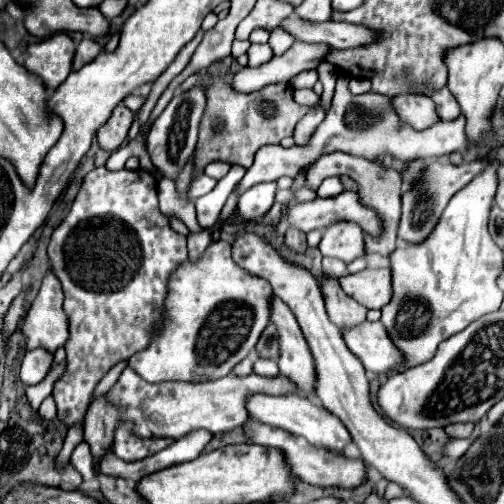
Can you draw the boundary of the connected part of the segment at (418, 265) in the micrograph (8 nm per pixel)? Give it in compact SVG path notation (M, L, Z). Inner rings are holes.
M490 164L450 198L428 240L396 248L388 256L394 294L382 308L382 324L406 356L408 364L398 370L430 360L440 342L462 332L480 316L496 312L502 304L502 290L496 284L502 270L502 250L488 234L488 212L498 180L496 168L496 164Z

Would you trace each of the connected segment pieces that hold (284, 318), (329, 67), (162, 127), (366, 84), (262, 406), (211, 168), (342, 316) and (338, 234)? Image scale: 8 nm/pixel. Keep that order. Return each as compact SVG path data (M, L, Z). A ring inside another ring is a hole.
M276 296L270 300L270 322L276 324L280 336L280 374L294 380L298 388L306 392L306 396L312 396L316 374L310 348L304 340L304 334L300 332L296 318L292 316L292 310L288 310L288 306Z
M328 62L320 63L316 70L319 75L319 81L323 85L323 93L320 97L320 101L325 109L325 113L327 114L331 107L331 101L333 98L335 84L338 77L338 70L334 65Z
M196 84L188 92L178 92L170 100L170 104L164 108L164 112L156 118L156 122L152 124L150 134L148 134L148 154L150 154L152 162L154 162L154 166L166 178L174 180L178 170L180 170L180 166L186 164L188 156L196 148L198 128L200 128L200 120L204 116L204 108L206 108L206 86Z
M353 77L349 83L349 90L354 95L369 92L371 90L371 82L368 80L368 78Z
M254 394L248 400L248 412L252 418L282 428L294 436L304 436L312 446L316 448L326 448L332 452L342 452L352 440L348 428L332 414L328 412L318 400L310 400L300 394L286 394L286 396L268 396L268 394Z
M214 162L214 164L208 164L204 168L204 174L210 176L210 178L214 178L214 180L220 180L220 178L226 176L228 170L230 170L230 164L228 162Z
M322 278L322 294L326 300L326 312L330 320L342 330L362 324L366 320L366 308L360 306L356 300L346 296L334 278Z
M354 222L332 224L324 230L318 248L322 256L338 258L344 264L350 264L352 260L364 256L364 232Z

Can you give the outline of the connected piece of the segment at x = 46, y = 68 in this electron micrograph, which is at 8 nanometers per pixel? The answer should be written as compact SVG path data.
M54 34L28 48L26 70L40 76L48 90L58 88L72 72L76 44L68 34Z

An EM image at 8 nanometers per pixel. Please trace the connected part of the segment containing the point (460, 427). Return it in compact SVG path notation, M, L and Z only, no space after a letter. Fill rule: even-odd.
M452 424L452 426L446 426L444 430L452 438L468 438L474 430L474 424Z

